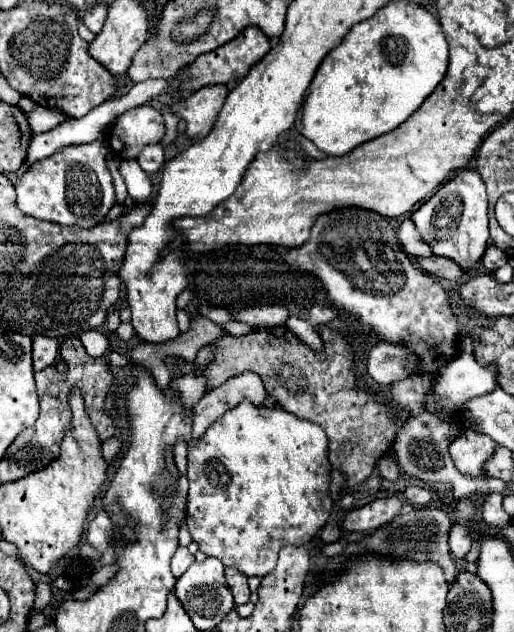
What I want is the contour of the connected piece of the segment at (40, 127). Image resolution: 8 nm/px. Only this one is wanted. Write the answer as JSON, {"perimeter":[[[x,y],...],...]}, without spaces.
{"perimeter":[[[35,107],[29,115],[29,127],[33,133],[45,133],[47,129],[53,129],[55,125],[59,125],[59,121],[65,121],[67,117],[63,117],[61,113],[55,113],[53,109],[43,109],[43,107]]]}

